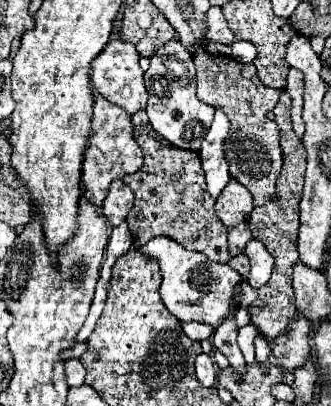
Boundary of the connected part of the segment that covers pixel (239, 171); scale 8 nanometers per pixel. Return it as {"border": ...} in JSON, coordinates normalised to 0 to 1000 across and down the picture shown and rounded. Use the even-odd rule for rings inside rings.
{"border":[[[598,126],[586,135],[598,175],[598,244],[653,268],[671,268],[695,298],[695,323],[677,347],[677,387],[695,411],[695,436],[731,451],[767,485],[767,505],[792,505],[834,485],[834,441],[852,416],[852,367],[840,352],[840,308],[804,288],[840,254],[840,219],[804,214],[773,185],[773,165],[737,160],[689,135],[634,135]]]}

